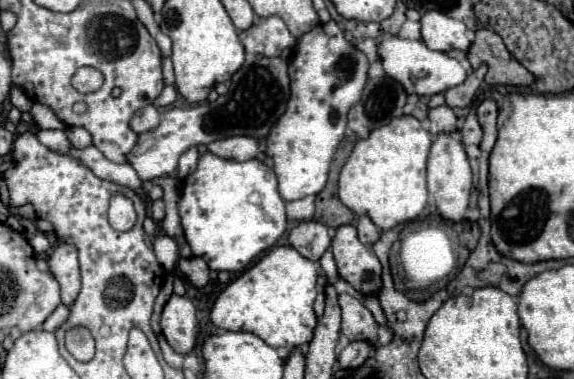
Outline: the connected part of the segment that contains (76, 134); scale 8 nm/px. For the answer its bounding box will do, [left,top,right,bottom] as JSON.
[64,127,92,147]

